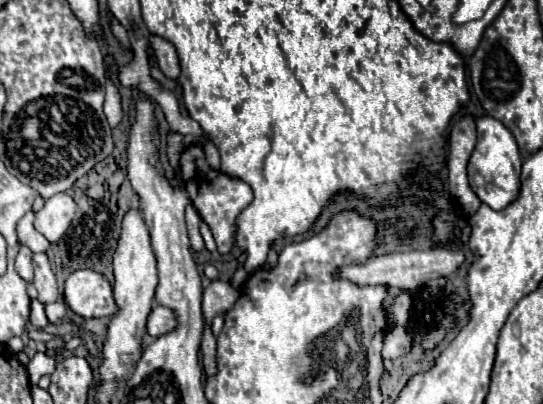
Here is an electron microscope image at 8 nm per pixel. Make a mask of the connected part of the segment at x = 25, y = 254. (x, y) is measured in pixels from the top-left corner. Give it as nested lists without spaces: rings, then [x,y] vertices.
[[[20,246],[20,252],[16,256],[16,272],[26,280],[34,280],[34,270],[32,270],[32,252],[26,246]]]

